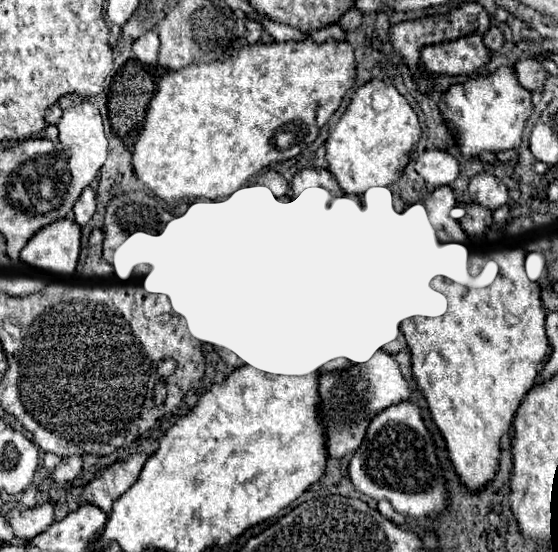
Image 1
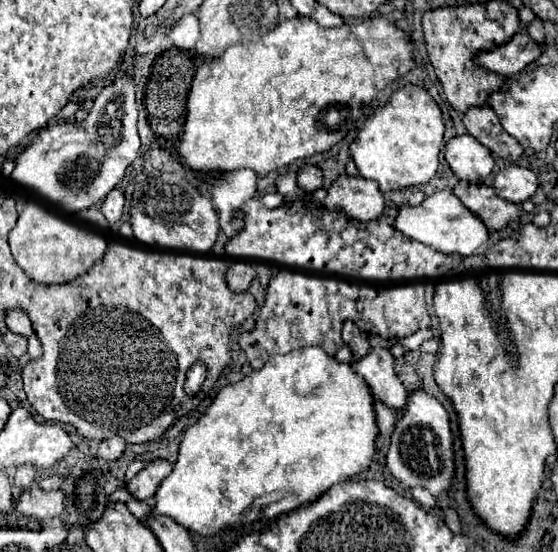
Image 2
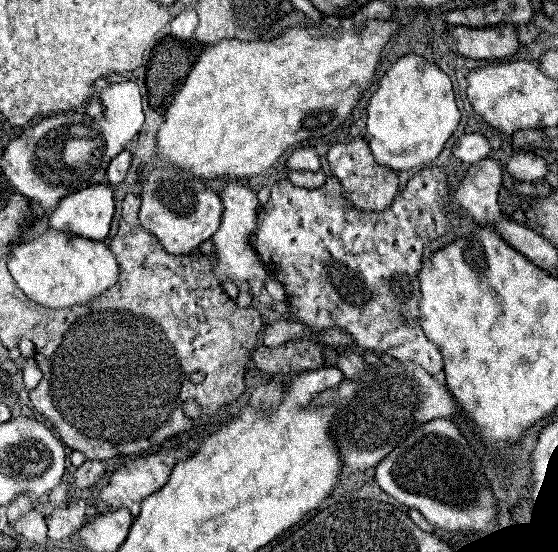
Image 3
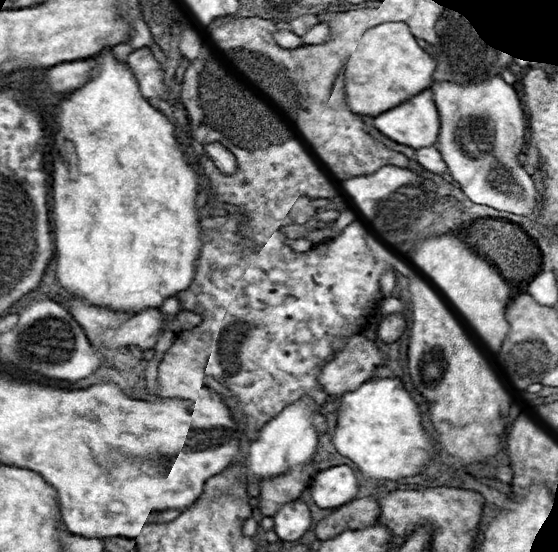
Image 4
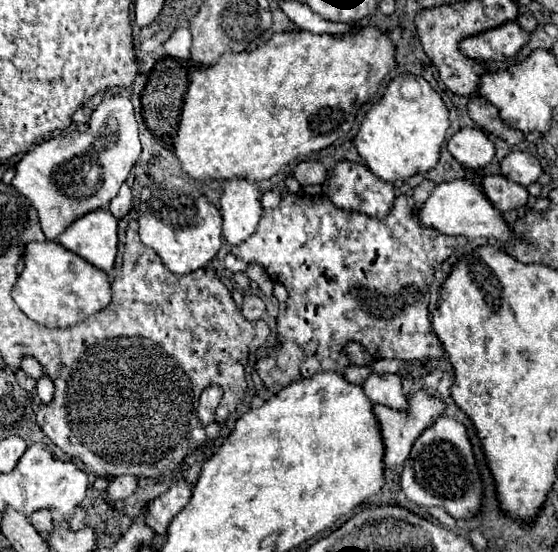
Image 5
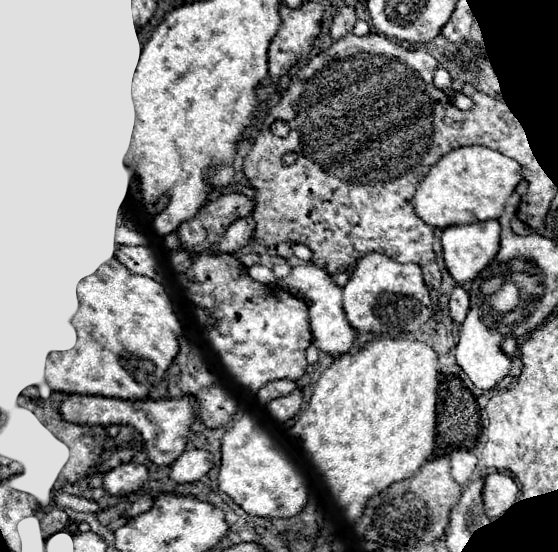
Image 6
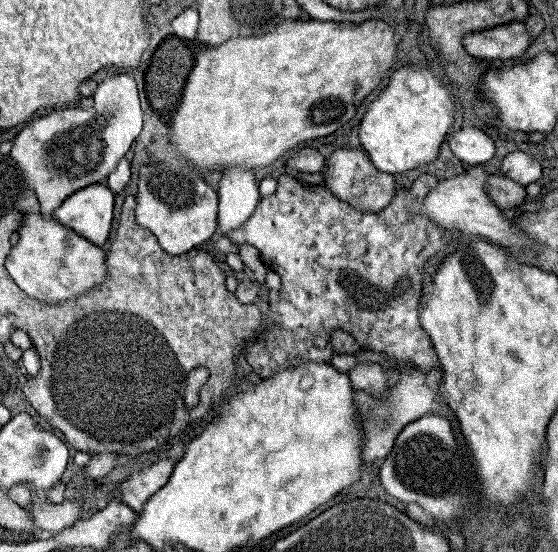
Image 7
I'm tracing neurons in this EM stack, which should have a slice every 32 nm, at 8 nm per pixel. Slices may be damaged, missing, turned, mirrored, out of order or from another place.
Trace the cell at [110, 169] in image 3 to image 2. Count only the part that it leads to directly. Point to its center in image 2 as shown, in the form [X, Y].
[113, 208]

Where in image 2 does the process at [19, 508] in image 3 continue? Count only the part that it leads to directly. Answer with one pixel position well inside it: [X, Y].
[25, 477]

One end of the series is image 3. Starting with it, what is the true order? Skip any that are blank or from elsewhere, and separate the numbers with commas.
3, 6, 1, 7, 5, 4, 2

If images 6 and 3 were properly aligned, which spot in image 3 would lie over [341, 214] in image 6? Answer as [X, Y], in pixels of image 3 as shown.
[180, 303]

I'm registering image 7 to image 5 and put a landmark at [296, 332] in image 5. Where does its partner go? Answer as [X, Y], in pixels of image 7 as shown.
[286, 318]

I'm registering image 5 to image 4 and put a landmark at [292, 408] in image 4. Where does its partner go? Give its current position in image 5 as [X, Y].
[421, 221]

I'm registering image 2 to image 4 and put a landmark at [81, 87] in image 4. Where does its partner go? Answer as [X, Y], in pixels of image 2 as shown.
[185, 528]

